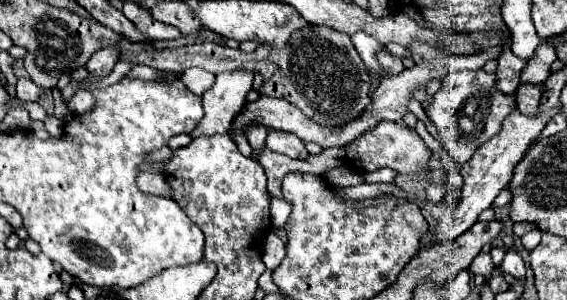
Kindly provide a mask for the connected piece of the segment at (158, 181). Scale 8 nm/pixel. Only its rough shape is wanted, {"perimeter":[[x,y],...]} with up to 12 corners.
{"perimeter":[[140,172],[137,186],[143,193],[170,198],[160,173]]}

